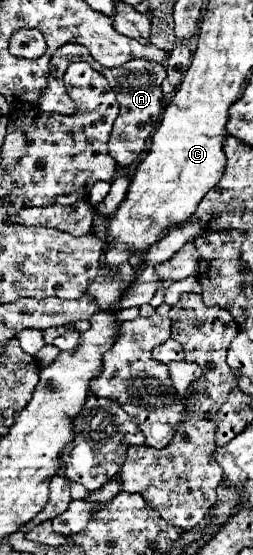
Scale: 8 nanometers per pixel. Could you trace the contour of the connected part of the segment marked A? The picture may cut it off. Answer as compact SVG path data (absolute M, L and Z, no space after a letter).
M130 60L116 70L98 70L104 74L120 102L120 116L114 122L108 140L108 154L116 160L118 168L128 168L138 160L138 156L146 150L146 140L152 136L158 118L162 114L162 80L164 80L164 66L158 62L146 60Z

